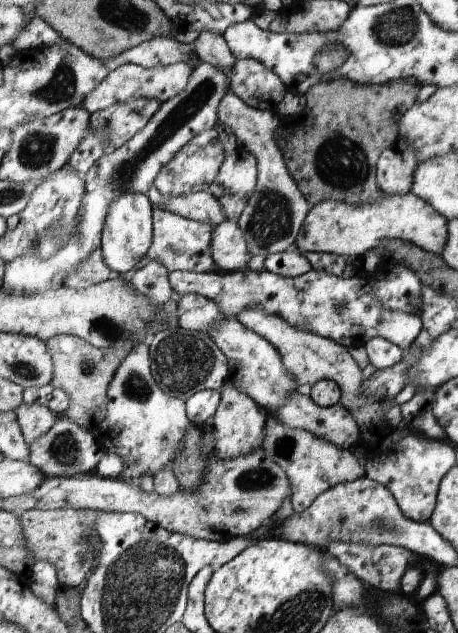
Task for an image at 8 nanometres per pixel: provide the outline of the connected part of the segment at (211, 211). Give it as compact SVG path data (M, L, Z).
M153 185L145 194L152 201L152 206L183 215L199 222L220 225L227 219L222 205L209 191L189 193L179 196L165 196Z

